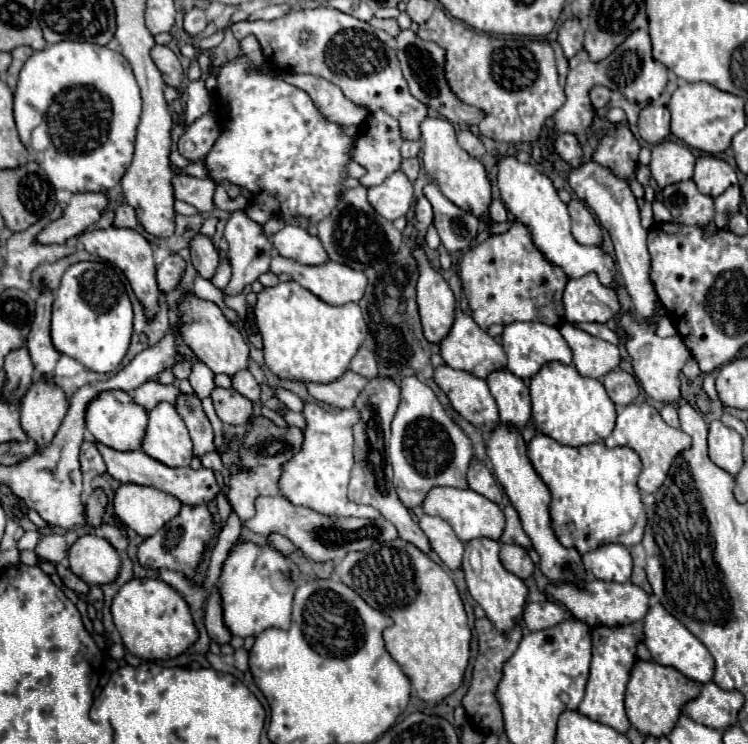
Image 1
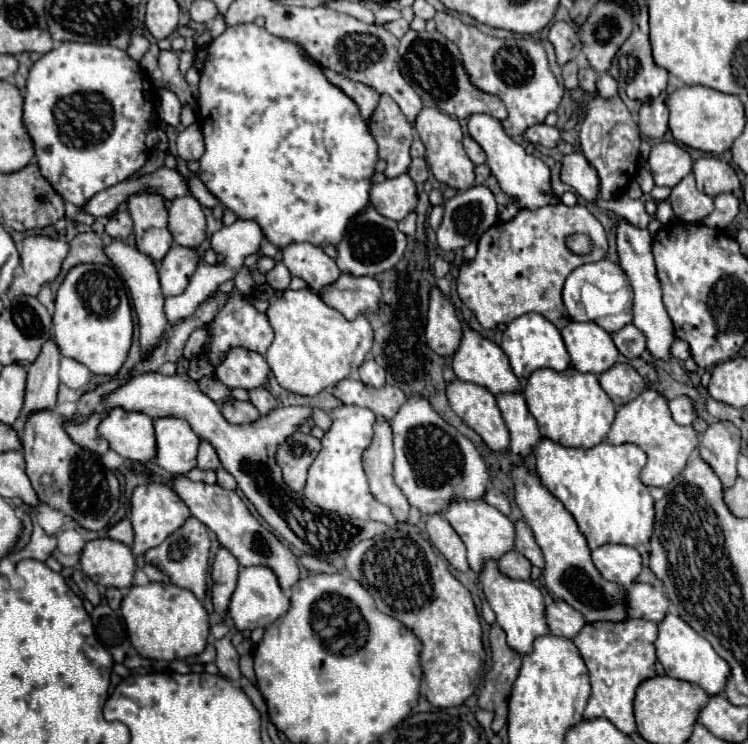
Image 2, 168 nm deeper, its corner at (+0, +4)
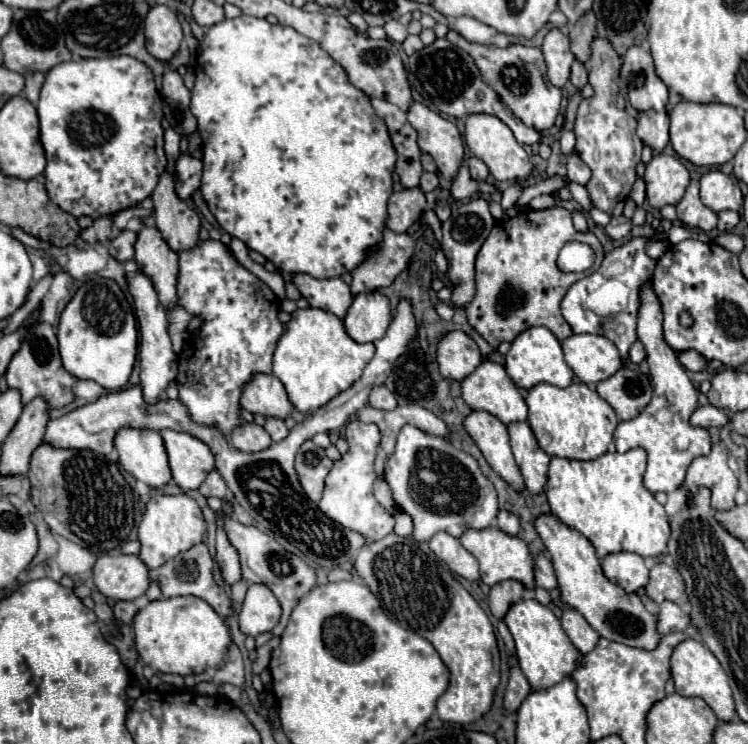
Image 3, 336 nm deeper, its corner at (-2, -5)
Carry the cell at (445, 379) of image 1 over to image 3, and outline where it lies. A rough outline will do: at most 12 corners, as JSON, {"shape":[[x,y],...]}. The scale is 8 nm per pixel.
{"shape":[[472,412],[464,428],[490,468],[522,492],[506,426],[488,412]]}

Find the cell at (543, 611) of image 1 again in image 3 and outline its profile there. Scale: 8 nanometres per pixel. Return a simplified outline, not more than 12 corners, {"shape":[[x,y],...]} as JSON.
{"shape":[[576,610],[560,618],[574,646],[588,654],[600,640],[586,618]]}

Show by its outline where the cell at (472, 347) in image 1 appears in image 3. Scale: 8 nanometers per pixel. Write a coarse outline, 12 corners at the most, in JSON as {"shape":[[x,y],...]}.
{"shape":[[484,360],[462,398],[502,424],[526,422],[526,402],[504,366]]}

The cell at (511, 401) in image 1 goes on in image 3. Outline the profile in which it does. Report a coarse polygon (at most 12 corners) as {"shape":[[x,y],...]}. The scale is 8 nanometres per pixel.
{"shape":[[526,422],[508,426],[526,488],[540,494],[550,456]]}

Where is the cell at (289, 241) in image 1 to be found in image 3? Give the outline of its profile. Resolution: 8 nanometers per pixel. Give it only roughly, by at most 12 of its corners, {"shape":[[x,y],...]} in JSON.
{"shape":[[294,274],[312,308],[344,318],[354,296],[340,278]]}

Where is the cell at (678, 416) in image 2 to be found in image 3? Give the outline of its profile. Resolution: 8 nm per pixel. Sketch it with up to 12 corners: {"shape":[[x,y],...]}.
{"shape":[[700,406],[692,414],[694,426],[722,428],[732,414],[714,406]]}

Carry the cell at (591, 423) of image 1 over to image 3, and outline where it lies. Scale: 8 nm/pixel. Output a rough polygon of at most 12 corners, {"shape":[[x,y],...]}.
{"shape":[[538,384],[528,424],[548,456],[596,460],[618,418],[586,384]]}

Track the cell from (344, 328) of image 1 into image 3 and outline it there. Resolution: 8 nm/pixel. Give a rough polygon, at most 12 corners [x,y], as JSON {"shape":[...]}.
{"shape":[[292,314],[272,374],[300,412],[362,376],[374,344],[338,316]]}

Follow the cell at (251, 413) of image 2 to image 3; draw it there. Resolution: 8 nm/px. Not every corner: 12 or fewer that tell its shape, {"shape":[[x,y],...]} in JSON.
{"shape":[[244,422],[230,434],[240,452],[262,452],[272,438],[258,424]]}

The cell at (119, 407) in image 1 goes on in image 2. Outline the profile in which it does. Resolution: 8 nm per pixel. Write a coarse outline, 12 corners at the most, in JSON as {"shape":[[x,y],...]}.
{"shape":[[114,407],[98,425],[134,463],[156,455],[152,419]]}

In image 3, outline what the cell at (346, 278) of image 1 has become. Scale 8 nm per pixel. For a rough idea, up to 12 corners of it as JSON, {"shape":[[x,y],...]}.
{"shape":[[380,292],[354,296],[344,326],[352,340],[382,338],[392,314]]}

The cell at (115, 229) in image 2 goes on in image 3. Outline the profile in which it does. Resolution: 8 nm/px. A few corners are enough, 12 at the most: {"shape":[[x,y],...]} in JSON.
{"shape":[[122,230],[110,240],[110,256],[118,262],[134,258],[136,232]]}

